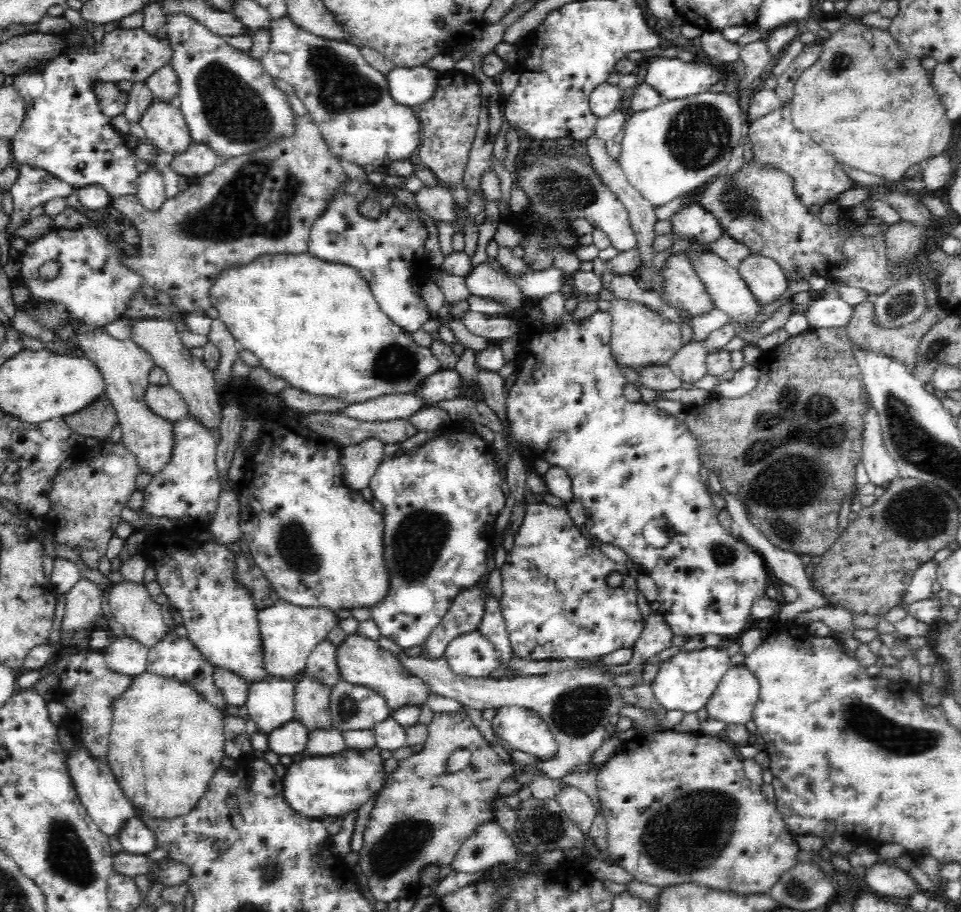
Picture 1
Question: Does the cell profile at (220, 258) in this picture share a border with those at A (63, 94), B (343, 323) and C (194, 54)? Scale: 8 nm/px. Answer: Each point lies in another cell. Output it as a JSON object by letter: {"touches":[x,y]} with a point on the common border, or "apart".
{"A":{"touches":[122,195]},"B":{"touches":[245,264]},"C":{"touches":[266,145]}}

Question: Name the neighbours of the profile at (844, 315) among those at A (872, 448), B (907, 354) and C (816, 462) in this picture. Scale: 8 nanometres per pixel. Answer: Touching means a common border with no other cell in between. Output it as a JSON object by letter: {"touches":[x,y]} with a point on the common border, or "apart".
{"A":"apart","B":{"touches":[849,316]},"C":{"touches":[827,327]}}

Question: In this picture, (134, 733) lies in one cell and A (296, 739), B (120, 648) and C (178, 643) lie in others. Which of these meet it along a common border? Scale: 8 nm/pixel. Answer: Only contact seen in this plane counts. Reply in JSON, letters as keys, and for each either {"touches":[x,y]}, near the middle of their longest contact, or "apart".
{"A":"apart","B":{"touches":[137,675]},"C":{"touches":[189,686]}}

